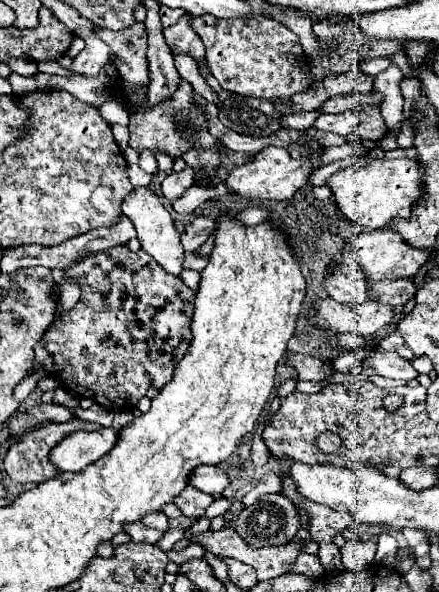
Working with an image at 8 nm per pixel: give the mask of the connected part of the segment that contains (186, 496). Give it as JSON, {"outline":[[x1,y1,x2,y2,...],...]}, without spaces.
{"outline":[[185,486,185,490,179,496,175,496,175,500,173,500,173,504,187,518,201,518,201,516,205,516,205,510,209,508,211,502,213,502,213,498,209,494,199,492,193,486]]}

